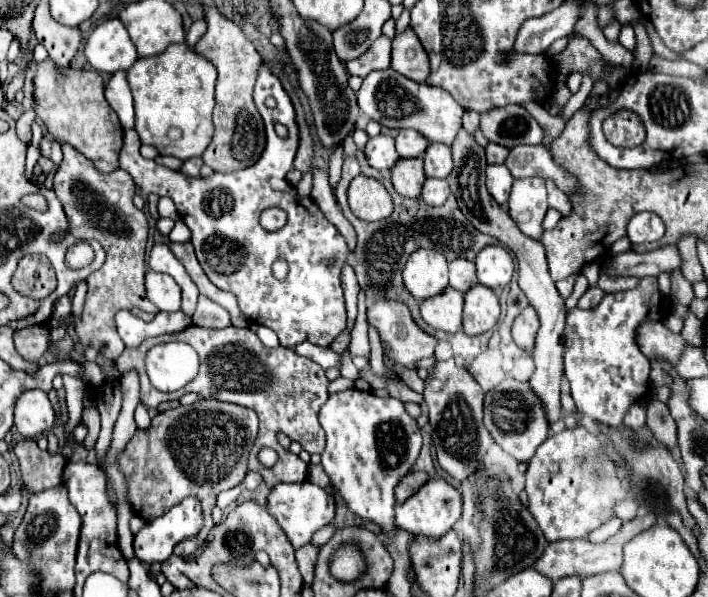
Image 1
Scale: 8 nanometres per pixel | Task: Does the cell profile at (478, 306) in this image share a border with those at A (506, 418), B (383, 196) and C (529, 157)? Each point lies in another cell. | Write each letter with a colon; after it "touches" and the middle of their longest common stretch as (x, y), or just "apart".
A: apart
B: apart
C: apart

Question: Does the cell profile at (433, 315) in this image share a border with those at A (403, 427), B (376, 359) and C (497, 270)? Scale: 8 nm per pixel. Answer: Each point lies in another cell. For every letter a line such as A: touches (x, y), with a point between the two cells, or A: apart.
A: apart
B: apart
C: apart

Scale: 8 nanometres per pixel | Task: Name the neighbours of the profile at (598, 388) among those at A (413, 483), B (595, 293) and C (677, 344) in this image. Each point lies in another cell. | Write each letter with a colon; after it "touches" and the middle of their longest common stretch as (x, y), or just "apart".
A: apart
B: touches (595, 306)
C: touches (635, 336)

